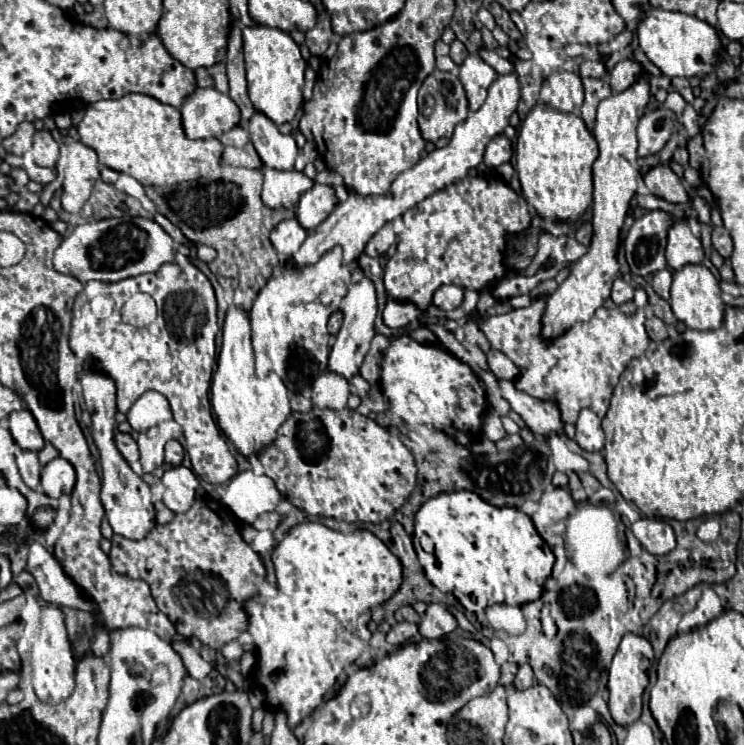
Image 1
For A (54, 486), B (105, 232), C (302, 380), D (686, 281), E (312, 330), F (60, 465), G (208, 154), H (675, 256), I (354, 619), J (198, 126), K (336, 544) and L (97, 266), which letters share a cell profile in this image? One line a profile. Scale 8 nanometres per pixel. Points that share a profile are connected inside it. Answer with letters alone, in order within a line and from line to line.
A F
B L
C E
D
G
H
I K
J

